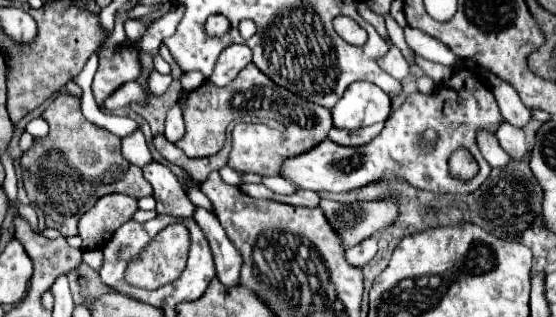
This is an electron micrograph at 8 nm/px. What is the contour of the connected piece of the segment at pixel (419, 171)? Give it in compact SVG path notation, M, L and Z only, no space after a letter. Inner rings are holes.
M463 68L453 72L453 76L445 84L441 84L435 94L417 92L409 96L405 104L397 108L385 122L383 132L369 144L339 146L331 140L323 140L305 154L285 158L285 164L281 164L281 176L299 186L299 190L303 188L315 192L347 192L375 180L391 180L393 176L405 178L409 184L433 192L473 192L485 182L491 172L491 166L485 162L485 158L481 158L481 152L475 144L475 132L477 128L487 128L495 132L501 120L503 116L487 84L471 70ZM425 128L433 128L439 134L437 142L427 154L421 152L421 136ZM459 148L471 152L471 156L479 164L479 172L471 180L459 180L449 172L449 158Z

